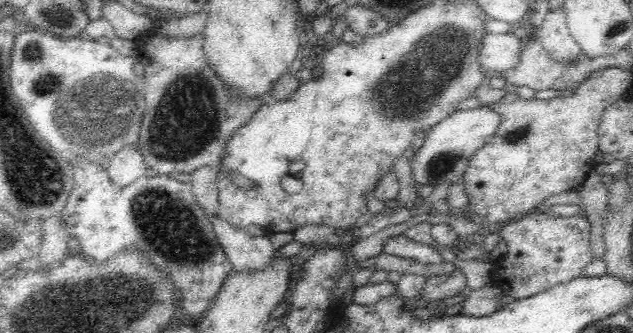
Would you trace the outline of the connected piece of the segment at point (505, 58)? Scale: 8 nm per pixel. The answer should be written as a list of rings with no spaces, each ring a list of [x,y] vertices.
[[[513,29],[506,34],[486,34],[478,50],[480,68],[483,71],[491,70],[499,73],[514,68],[518,64],[525,42],[514,36]]]

